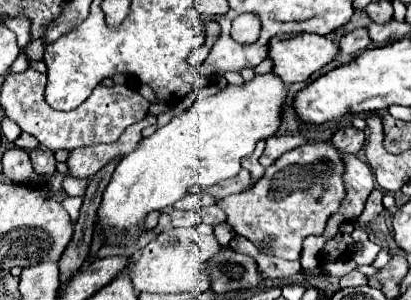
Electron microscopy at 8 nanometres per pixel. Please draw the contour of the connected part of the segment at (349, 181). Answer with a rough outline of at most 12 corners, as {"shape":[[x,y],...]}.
{"shape":[[343,153],[345,199],[327,221],[325,237],[339,223],[355,221],[375,189],[373,171]]}

